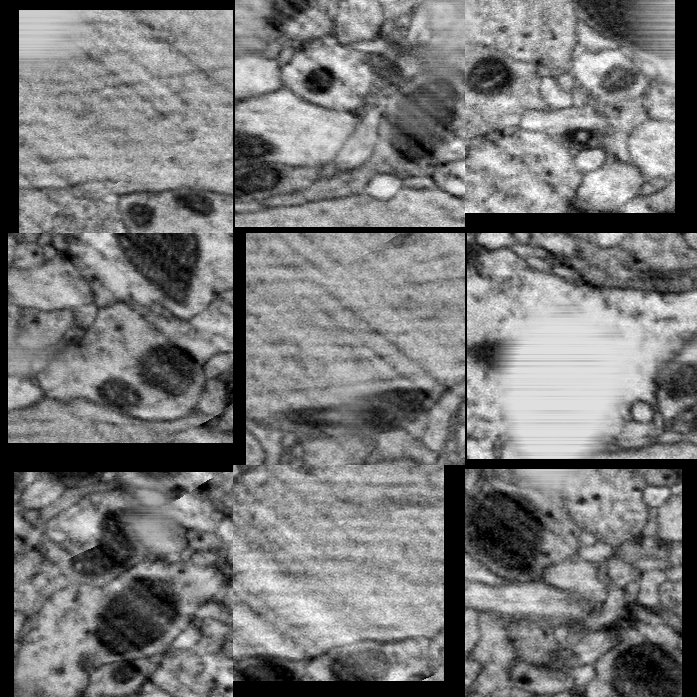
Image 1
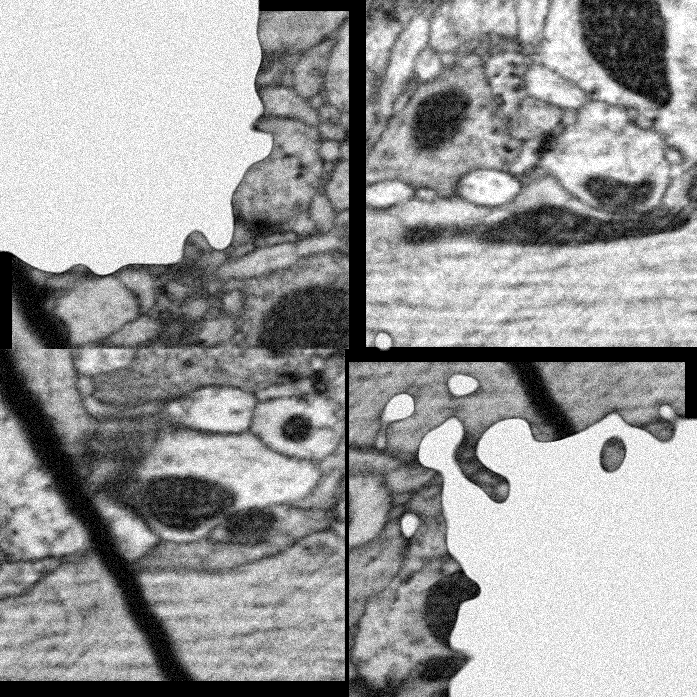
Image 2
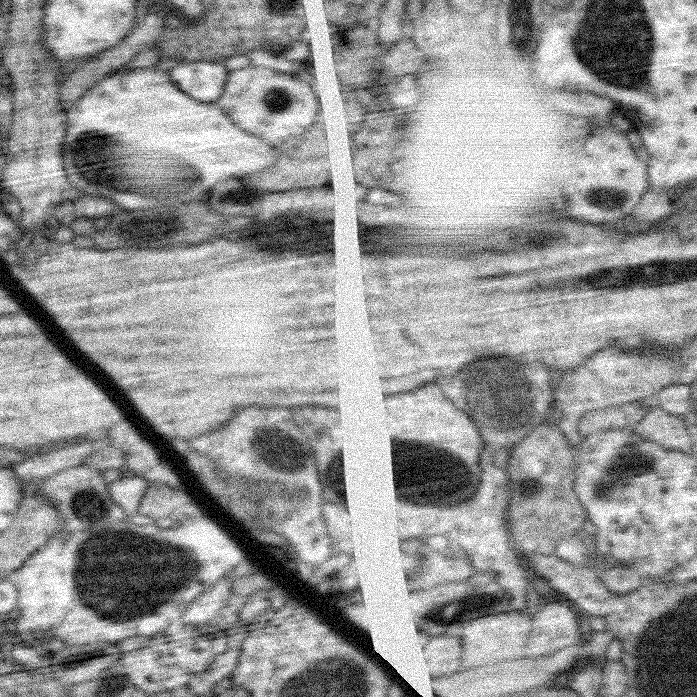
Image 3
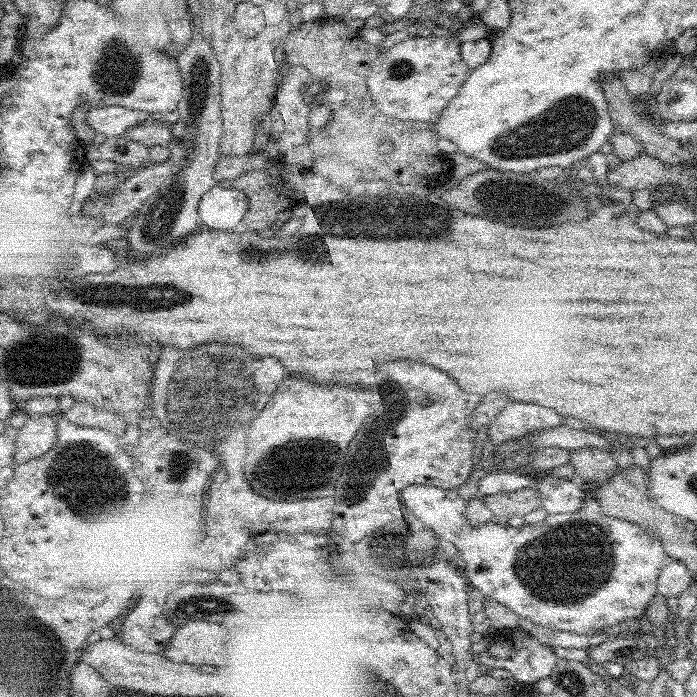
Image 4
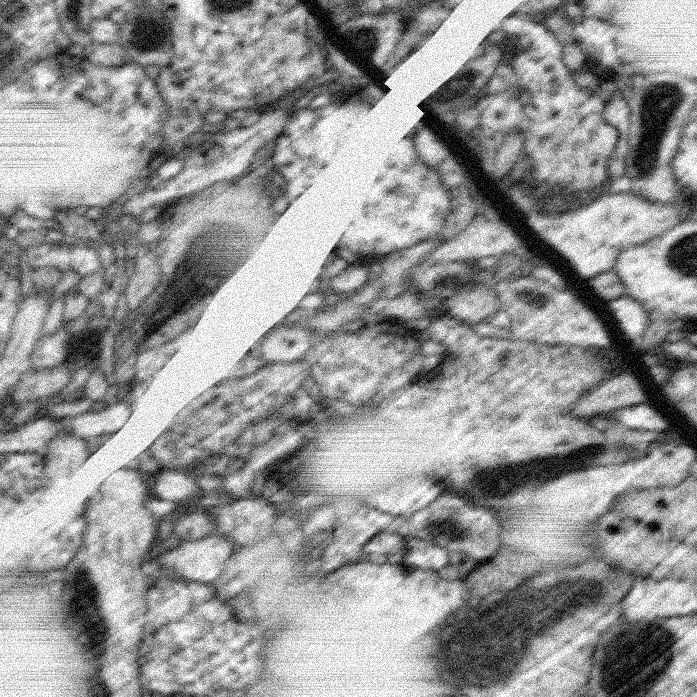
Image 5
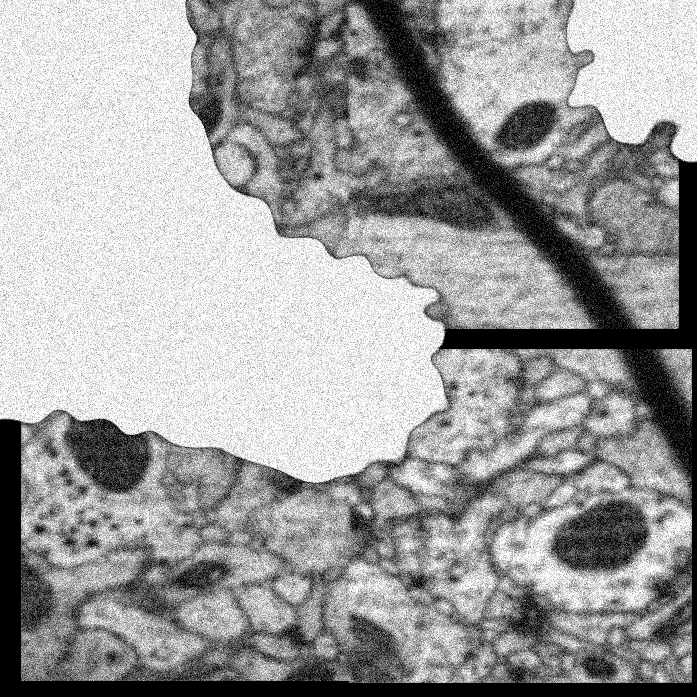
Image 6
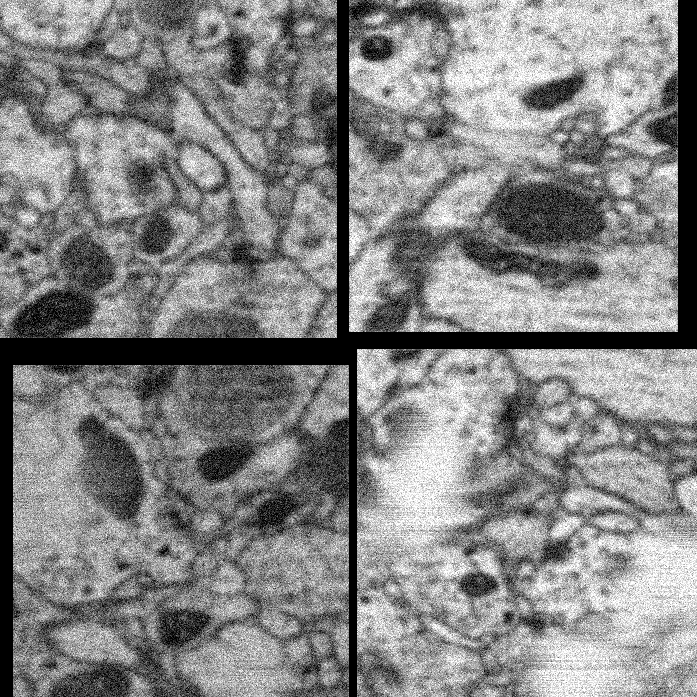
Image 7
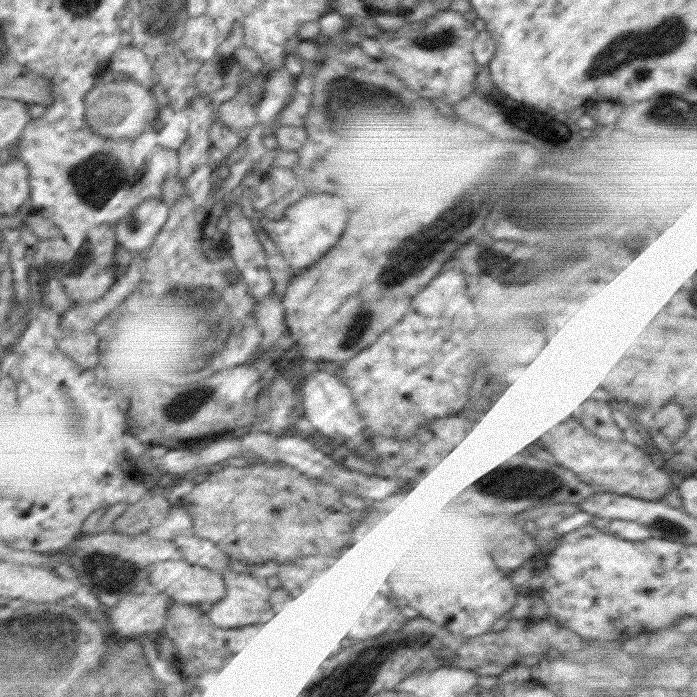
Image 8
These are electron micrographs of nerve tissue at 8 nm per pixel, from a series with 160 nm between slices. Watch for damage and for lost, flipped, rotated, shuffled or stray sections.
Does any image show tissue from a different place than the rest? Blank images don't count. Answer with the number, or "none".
5

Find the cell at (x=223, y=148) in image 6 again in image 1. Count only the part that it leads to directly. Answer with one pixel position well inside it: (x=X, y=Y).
(x=459, y=177)

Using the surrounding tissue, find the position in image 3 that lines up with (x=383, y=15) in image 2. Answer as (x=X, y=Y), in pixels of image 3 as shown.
(x=357, y=24)

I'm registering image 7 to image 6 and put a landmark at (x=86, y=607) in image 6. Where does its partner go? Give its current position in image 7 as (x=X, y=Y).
(x=94, y=646)

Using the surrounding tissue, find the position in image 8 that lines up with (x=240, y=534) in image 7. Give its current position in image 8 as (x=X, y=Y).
(x=194, y=482)

